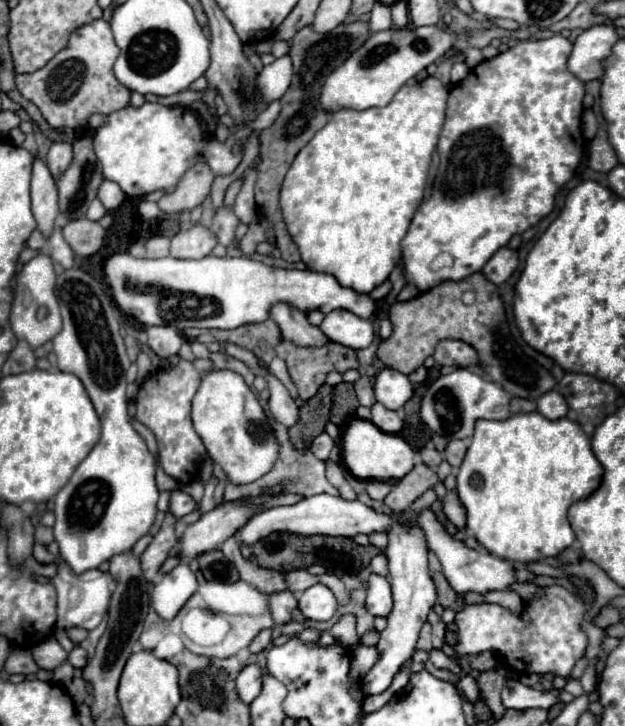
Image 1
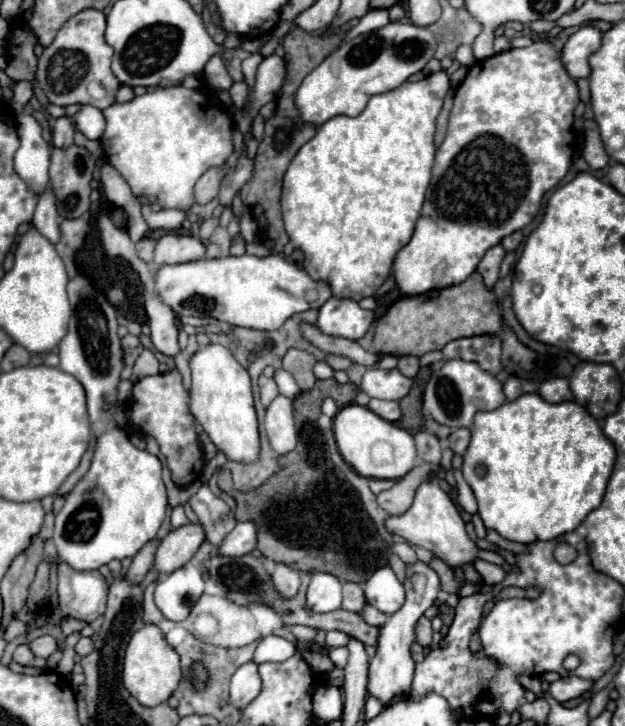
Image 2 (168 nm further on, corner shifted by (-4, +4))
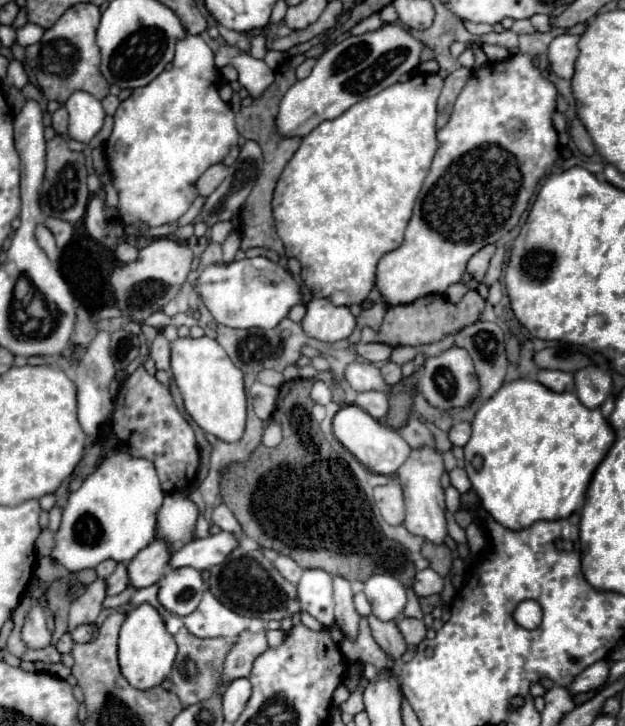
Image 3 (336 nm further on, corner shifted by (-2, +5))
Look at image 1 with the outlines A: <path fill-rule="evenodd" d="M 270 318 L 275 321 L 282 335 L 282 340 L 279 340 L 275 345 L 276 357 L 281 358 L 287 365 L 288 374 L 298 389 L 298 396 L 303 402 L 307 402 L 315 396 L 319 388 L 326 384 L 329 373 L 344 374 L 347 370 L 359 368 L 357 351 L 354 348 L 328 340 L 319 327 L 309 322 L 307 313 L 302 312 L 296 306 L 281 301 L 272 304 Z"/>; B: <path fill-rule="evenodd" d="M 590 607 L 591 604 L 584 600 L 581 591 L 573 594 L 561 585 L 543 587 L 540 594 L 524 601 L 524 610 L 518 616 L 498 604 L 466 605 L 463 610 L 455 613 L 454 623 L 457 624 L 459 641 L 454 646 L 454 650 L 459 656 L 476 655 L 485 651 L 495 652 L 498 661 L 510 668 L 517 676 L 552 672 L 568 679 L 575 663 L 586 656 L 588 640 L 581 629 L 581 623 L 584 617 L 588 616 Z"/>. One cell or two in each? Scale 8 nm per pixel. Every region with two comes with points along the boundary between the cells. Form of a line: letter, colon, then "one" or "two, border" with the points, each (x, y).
A: two, border (282, 339), (288, 339), (298, 345), (318, 345), (330, 341)
B: one

